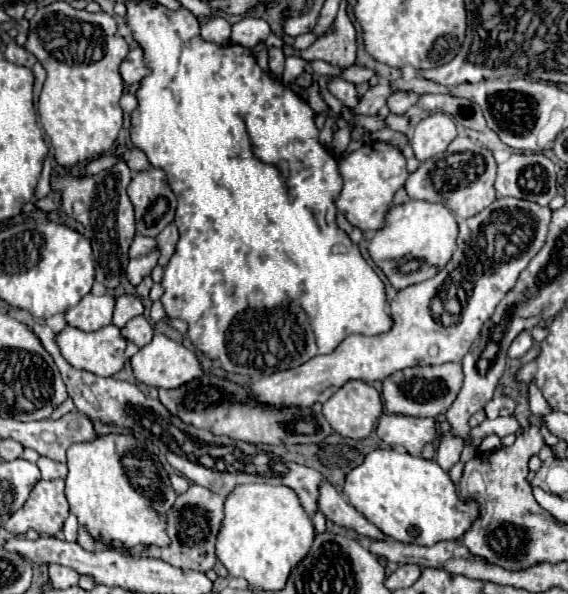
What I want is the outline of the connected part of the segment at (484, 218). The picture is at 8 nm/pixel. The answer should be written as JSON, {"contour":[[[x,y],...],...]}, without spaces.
{"contour":[[[496,198],[492,206],[480,214],[458,222],[460,232],[456,240],[456,252],[444,270],[430,280],[406,286],[394,296],[390,302],[392,328],[388,332],[376,336],[352,334],[344,338],[344,342],[340,342],[332,354],[314,356],[298,368],[282,370],[252,382],[252,396],[258,402],[266,402],[276,408],[286,404],[312,406],[314,402],[326,402],[350,378],[374,382],[384,380],[392,372],[406,366],[444,364],[452,360],[460,362],[470,350],[472,342],[480,336],[480,328],[492,316],[496,304],[512,290],[520,272],[544,246],[550,218],[552,210],[548,206],[520,198]]]}

